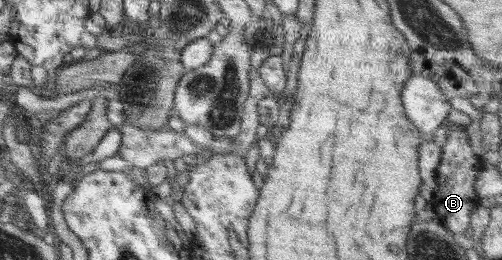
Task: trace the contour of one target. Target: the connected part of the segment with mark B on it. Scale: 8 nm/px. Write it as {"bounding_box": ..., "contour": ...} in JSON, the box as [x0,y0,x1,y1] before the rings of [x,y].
{"bounding_box":[429,129,486,235],"contour":[[[450,129],[446,143],[441,147],[441,162],[437,169],[437,188],[429,203],[430,211],[448,230],[463,235],[470,229],[470,221],[474,221],[474,209],[484,204],[484,199],[475,194],[476,179],[486,167],[484,156],[474,153],[474,137],[470,137],[470,129]]]}

